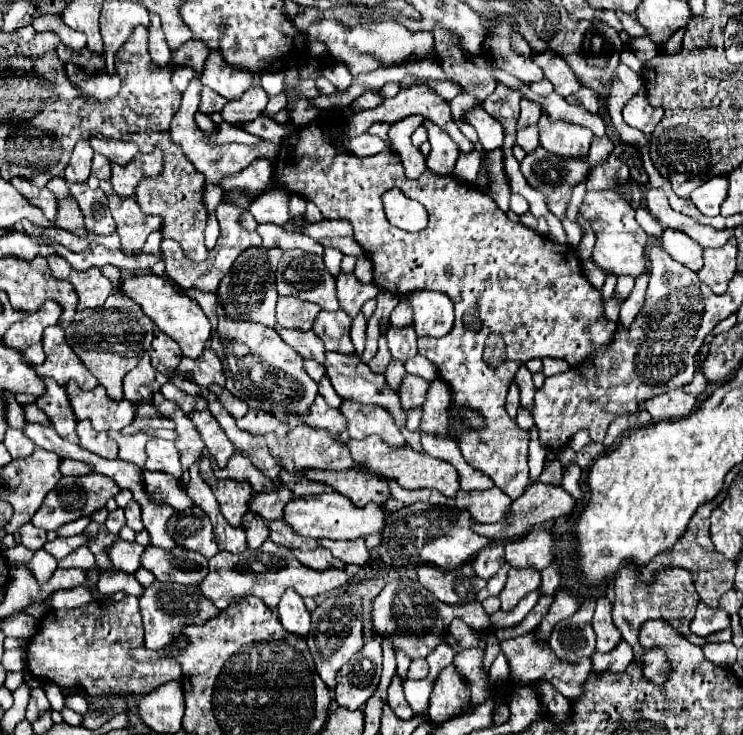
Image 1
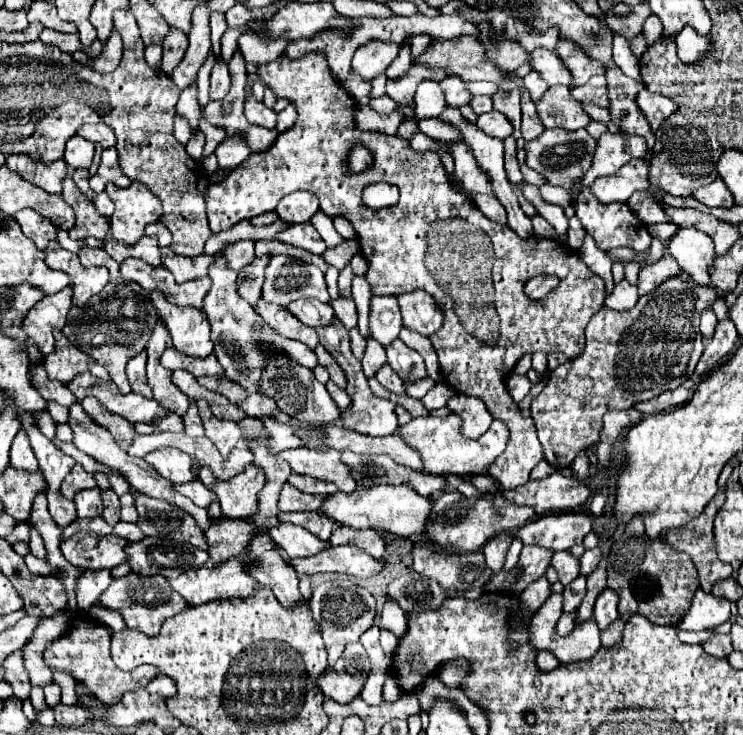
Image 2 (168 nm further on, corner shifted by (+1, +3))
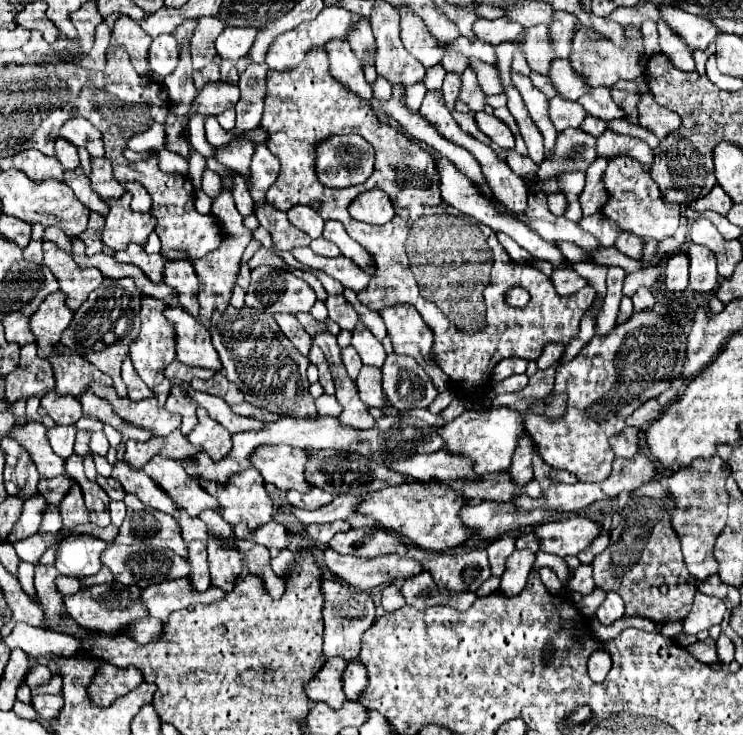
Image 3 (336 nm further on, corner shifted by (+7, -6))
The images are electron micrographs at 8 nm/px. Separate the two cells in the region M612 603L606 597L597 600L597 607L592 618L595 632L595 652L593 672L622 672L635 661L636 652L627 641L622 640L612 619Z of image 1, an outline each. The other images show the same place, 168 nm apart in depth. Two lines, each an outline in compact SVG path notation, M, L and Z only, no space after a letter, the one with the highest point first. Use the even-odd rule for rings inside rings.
M606 597L597 600L597 607L592 618L592 628L595 632L595 652L612 652L622 640L612 619L612 603Z
M621 640L612 652L594 652L594 654L591 655L591 658L593 658L593 672L625 671L625 667L635 661L635 654L636 652L632 646L628 644L627 641Z

